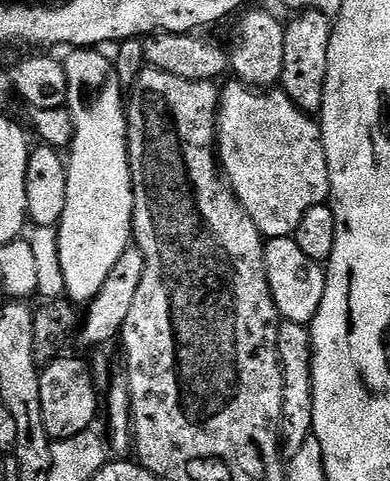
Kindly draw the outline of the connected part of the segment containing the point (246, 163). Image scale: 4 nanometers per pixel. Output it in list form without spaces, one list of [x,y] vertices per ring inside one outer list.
[[[237,80],[221,87],[218,95],[216,157],[226,185],[244,212],[252,216],[252,224],[256,224],[263,239],[291,237],[296,228],[300,228],[300,220],[304,220],[305,214],[323,205],[330,197],[330,173],[328,156],[322,143],[322,127],[280,88],[259,92]]]

